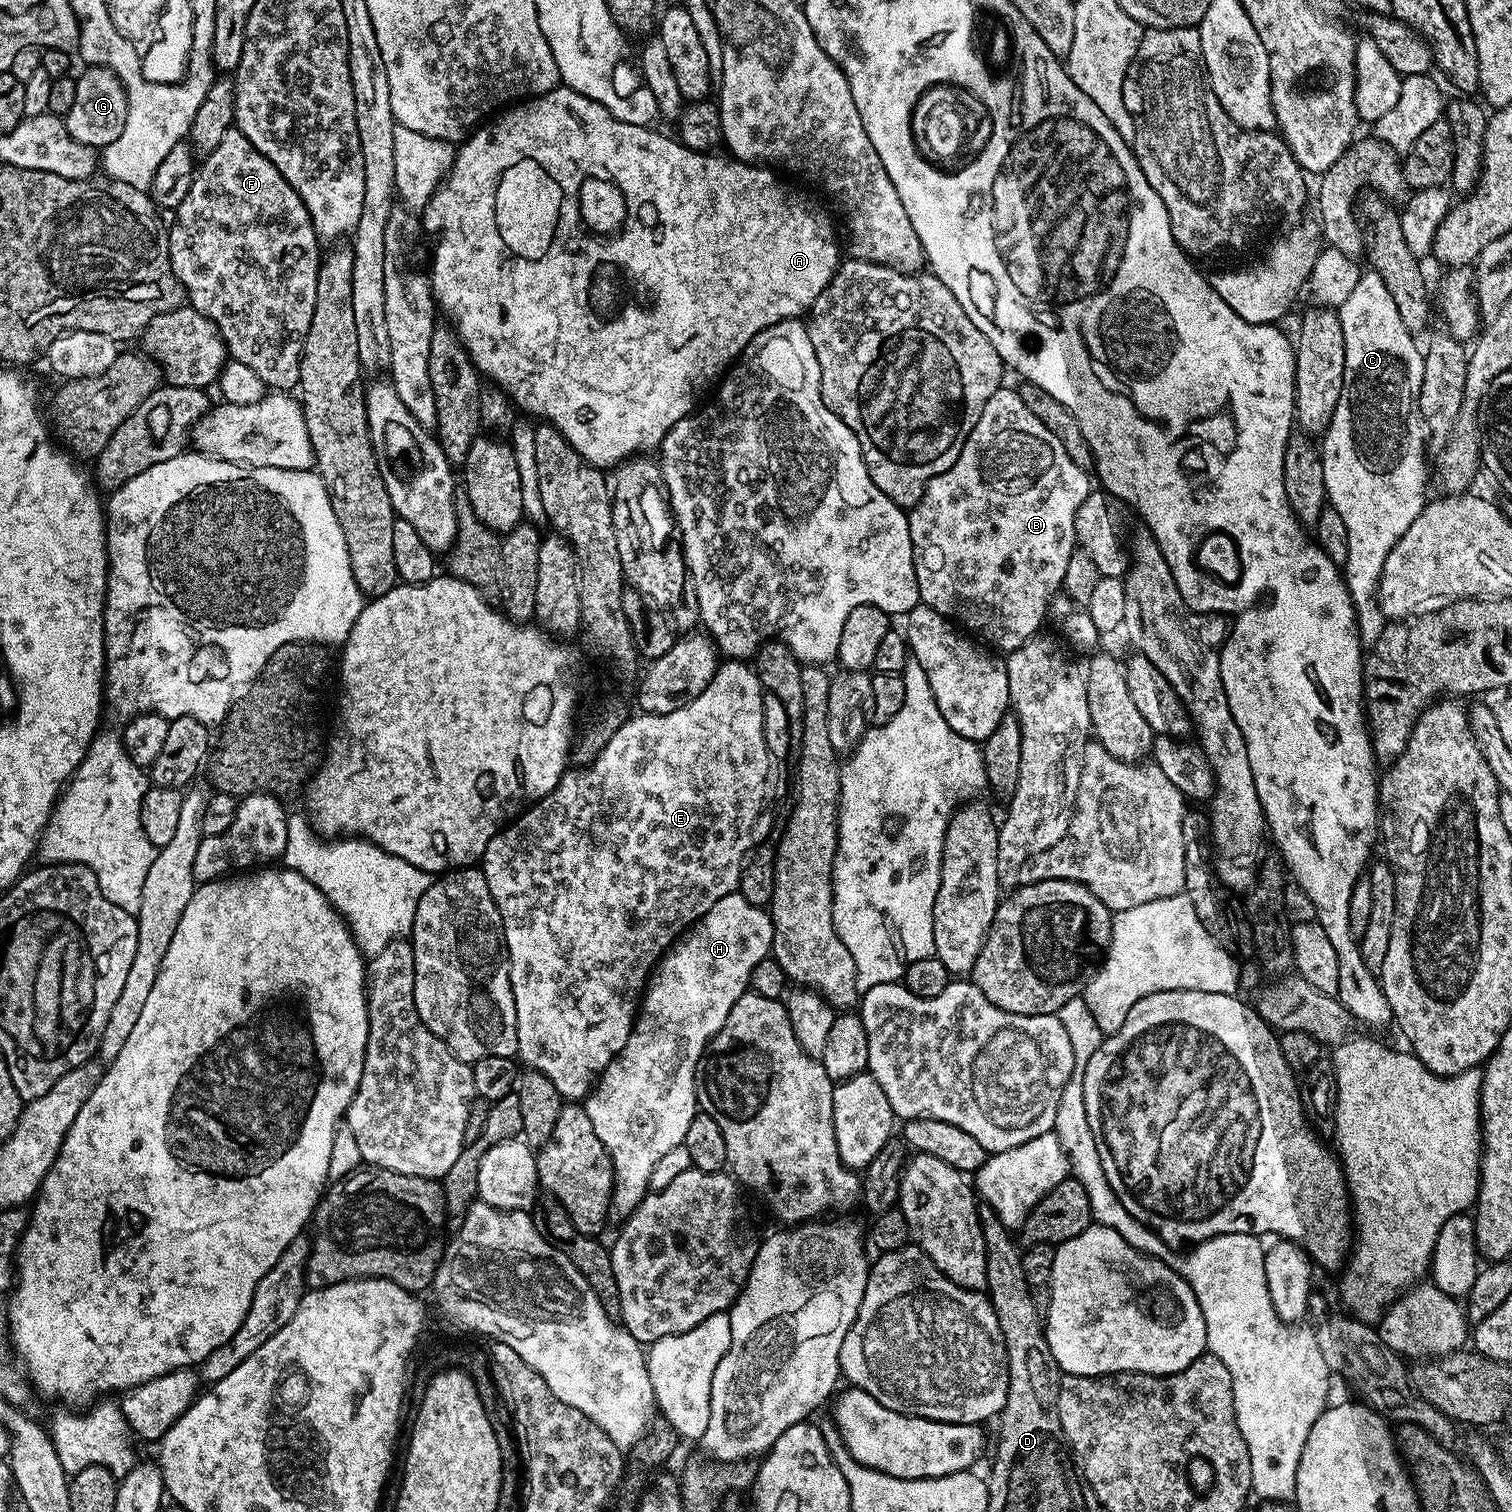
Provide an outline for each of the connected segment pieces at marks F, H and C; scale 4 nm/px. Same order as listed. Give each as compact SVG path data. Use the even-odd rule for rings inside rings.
M233 126L214 151L203 157L190 194L174 209L174 216L176 221L168 228L168 249L187 303L214 322L229 357L250 366L269 389L288 390L291 384L299 385L300 359L318 294L322 241L294 186Z
M735 891L731 892L728 896L718 898L718 902L714 902L714 906L710 906L710 910L706 910L706 914L701 916L691 928L687 929L686 935L683 938L677 939L672 947L660 957L655 967L653 967L646 981L642 999L639 1001L636 1023L632 1026L632 1033L626 1042L626 1046L622 1046L620 1053L608 1063L606 1070L600 1073L600 1079L596 1081L592 1091L588 1093L582 1104L586 1110L586 1114L590 1118L591 1124L594 1125L594 1134L598 1134L602 1146L606 1146L606 1150L612 1153L614 1182L612 1183L611 1211L615 1215L617 1212L620 1218L627 1218L644 1201L644 1197L648 1195L650 1191L648 1186L650 1174L654 1174L654 1166L658 1166L658 1158L663 1158L668 1151L674 1150L679 1144L684 1142L686 1129L690 1127L690 1118L694 1118L698 1111L696 1102L696 1062L704 1052L706 1037L711 1038L714 1034L718 1034L718 1030L722 1030L722 1026L726 1022L726 1018L730 1014L734 1002L738 1002L738 998L742 998L745 992L749 991L754 966L758 966L758 962L769 959L771 950L771 915L764 908L759 908L750 902L746 902L746 898L742 898L739 891Z
M1364 274L1361 275L1360 281L1358 282L1358 286L1354 286L1354 294L1350 294L1350 298L1348 299L1347 304L1341 304L1338 309L1338 315L1340 317L1340 321L1342 322L1342 338L1346 342L1346 370L1344 371L1344 381L1342 382L1342 398L1338 398L1338 406L1334 410L1334 418L1330 422L1330 426L1328 427L1328 431L1323 433L1322 443L1319 445L1320 449L1320 457L1322 458L1322 474L1326 478L1326 490L1328 491L1327 503L1330 505L1331 511L1332 508L1334 511L1340 515L1340 520L1344 523L1344 536L1348 539L1348 557L1345 558L1344 564L1342 560L1342 575L1344 578L1345 584L1348 586L1348 593L1350 594L1350 598L1352 599L1352 604L1356 607L1356 625L1358 626L1358 630L1360 631L1360 642L1361 645L1365 649L1372 650L1375 649L1376 643L1378 642L1378 638L1382 638L1382 630L1384 629L1386 623L1386 617L1382 614L1382 610L1380 609L1380 603L1378 602L1378 586L1380 585L1380 575L1382 574L1382 566L1386 562L1386 558L1390 554L1390 550L1393 546L1399 542L1402 538L1402 534L1406 534L1406 530L1410 530L1410 522L1414 522L1414 518L1418 518L1418 514L1423 510L1426 503L1426 495L1424 496L1424 482L1428 476L1429 479L1429 471L1428 474L1424 470L1424 444L1426 448L1426 429L1420 419L1420 410L1419 410L1419 402L1420 402L1420 391L1422 390L1422 370L1424 369L1424 354L1421 348L1421 345L1416 345L1417 342L1414 339L1414 336L1406 330L1406 327L1403 326L1402 320L1399 317L1398 309L1394 306L1394 298L1390 298L1390 290L1386 290L1386 282L1382 282L1382 278L1375 274Z

